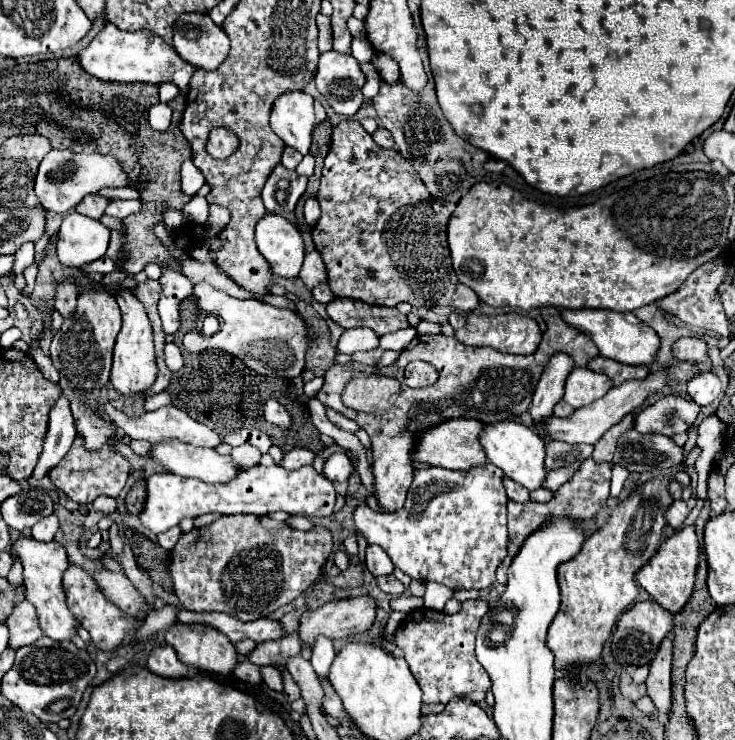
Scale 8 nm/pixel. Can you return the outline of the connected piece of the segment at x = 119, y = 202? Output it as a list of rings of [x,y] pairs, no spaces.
[[[114,199],[114,201],[108,203],[108,207],[106,207],[104,213],[110,215],[110,217],[124,219],[124,217],[128,217],[132,213],[138,213],[140,209],[142,209],[140,201],[134,201],[134,199]]]

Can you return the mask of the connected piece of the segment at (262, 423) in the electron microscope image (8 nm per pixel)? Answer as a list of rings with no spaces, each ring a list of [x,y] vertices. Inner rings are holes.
[[[182,349],[182,355],[184,355],[184,367],[172,375],[172,381],[166,387],[166,393],[172,397],[174,407],[186,411],[194,421],[204,423],[218,433],[230,433],[242,427],[256,427],[264,431],[272,439],[272,443],[278,445],[284,453],[290,451],[290,447],[294,447],[296,443],[314,453],[322,451],[318,431],[308,421],[310,415],[306,405],[286,397],[290,381],[284,381],[278,377],[262,377],[254,373],[250,367],[246,367],[242,361],[238,361],[236,357],[224,351],[188,353],[186,349]],[[268,399],[276,399],[288,409],[292,417],[292,427],[288,431],[276,425],[270,425],[264,419],[264,403]]]

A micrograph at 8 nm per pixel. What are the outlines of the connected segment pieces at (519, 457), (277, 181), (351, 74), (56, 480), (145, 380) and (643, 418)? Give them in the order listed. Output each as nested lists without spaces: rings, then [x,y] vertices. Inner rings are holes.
[[[502,421],[496,425],[486,425],[480,435],[482,447],[488,455],[488,461],[494,463],[498,469],[504,471],[506,477],[520,483],[528,491],[540,489],[546,481],[546,467],[544,467],[544,439],[540,439],[530,427],[524,427],[516,421]]]
[[[278,163],[268,175],[268,181],[262,189],[262,199],[268,213],[292,213],[298,199],[306,191],[306,183],[306,177],[298,175],[296,171],[288,171],[282,167],[282,163]]]
[[[326,51],[320,55],[316,69],[318,91],[328,97],[330,107],[344,117],[352,117],[362,105],[362,85],[366,77],[360,63],[346,53]]]
[[[78,435],[68,451],[68,455],[64,455],[64,459],[52,467],[48,471],[50,481],[64,491],[72,501],[76,503],[92,503],[98,495],[110,495],[110,497],[118,497],[118,493],[124,489],[126,479],[130,475],[130,463],[126,457],[122,457],[116,447],[114,447],[114,439],[110,439],[102,449],[98,451],[88,451],[84,447],[84,439]]]
[[[118,289],[116,301],[122,311],[122,331],[116,339],[114,347],[114,363],[110,373],[112,387],[126,395],[126,397],[142,397],[144,391],[150,389],[150,385],[156,381],[156,355],[154,355],[154,337],[152,337],[152,325],[150,319],[142,307],[142,303],[134,297],[134,293]]]
[[[666,395],[654,405],[646,407],[636,415],[634,429],[642,433],[660,433],[672,437],[674,433],[684,433],[696,421],[700,407],[676,395]]]

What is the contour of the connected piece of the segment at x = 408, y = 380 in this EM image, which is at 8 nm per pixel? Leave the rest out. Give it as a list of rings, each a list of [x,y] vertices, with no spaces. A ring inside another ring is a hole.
[[[412,361],[404,369],[404,385],[408,387],[428,387],[438,379],[438,371],[426,361]]]

